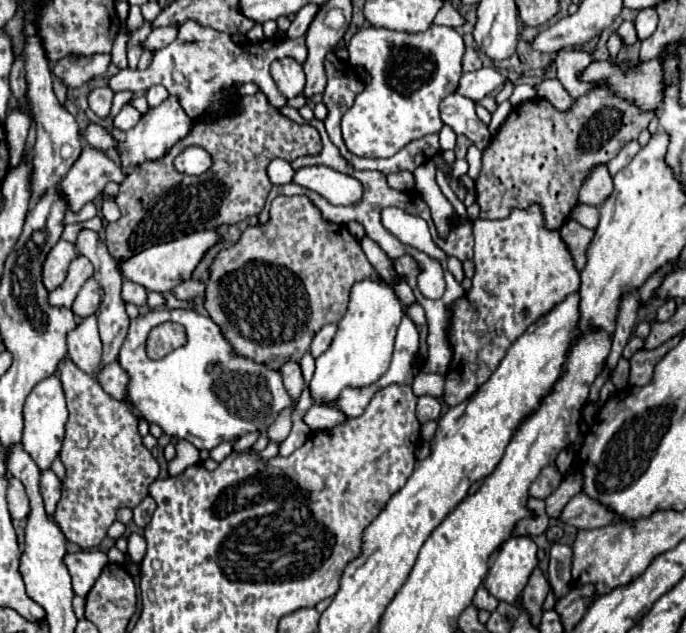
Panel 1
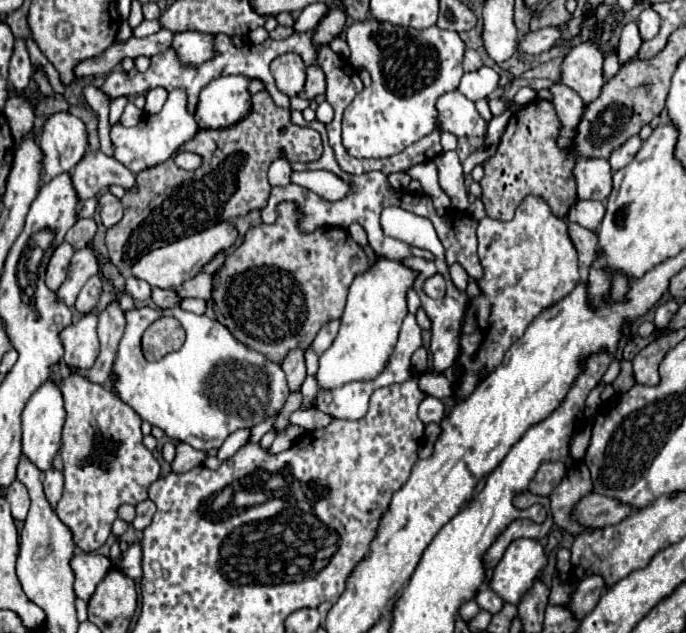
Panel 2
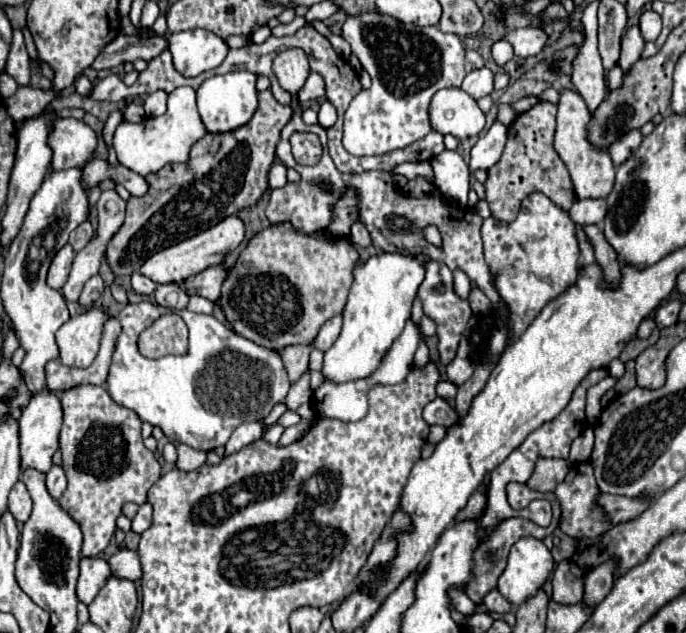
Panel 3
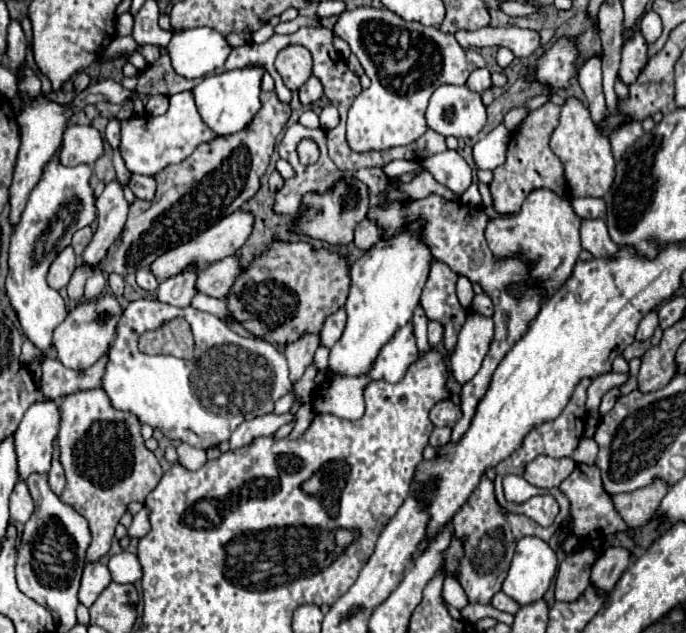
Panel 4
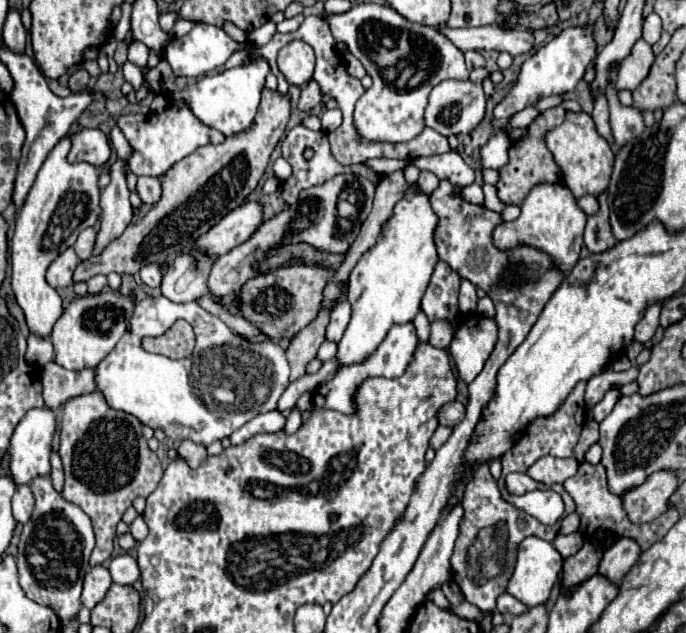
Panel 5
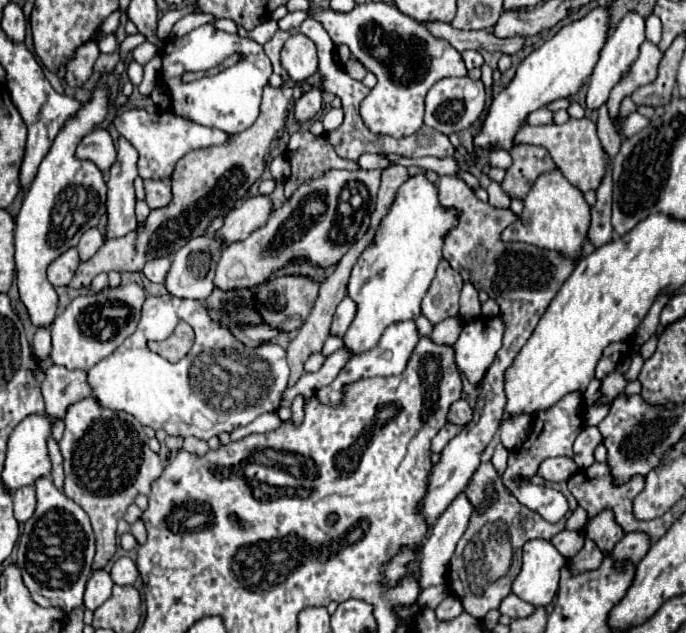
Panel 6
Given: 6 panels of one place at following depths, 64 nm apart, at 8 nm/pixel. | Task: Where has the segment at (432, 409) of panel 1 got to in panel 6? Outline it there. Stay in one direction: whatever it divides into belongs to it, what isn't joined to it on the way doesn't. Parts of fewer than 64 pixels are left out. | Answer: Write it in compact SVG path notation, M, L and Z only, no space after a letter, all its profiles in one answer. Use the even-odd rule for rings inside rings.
M458 400L456 404L452 404L452 408L448 412L448 422L466 426L468 422L472 422L472 414L474 414L472 406L466 400Z

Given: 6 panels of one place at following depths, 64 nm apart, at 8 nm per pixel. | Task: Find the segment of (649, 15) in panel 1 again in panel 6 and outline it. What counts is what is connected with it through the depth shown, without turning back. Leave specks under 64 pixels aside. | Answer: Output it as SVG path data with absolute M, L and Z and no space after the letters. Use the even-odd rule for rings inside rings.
M650 14L646 18L646 40L650 40L652 44L658 44L660 42L660 36L662 36L662 24L660 24L660 18Z

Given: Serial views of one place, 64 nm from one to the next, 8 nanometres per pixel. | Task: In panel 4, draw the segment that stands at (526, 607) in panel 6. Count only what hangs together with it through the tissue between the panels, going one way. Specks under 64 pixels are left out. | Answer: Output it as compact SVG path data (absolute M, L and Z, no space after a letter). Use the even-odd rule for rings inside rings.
M498 592L494 598L492 598L492 606L502 610L502 612L508 612L508 614L516 614L520 610L520 604L516 600L512 600L510 596L506 596L504 592Z

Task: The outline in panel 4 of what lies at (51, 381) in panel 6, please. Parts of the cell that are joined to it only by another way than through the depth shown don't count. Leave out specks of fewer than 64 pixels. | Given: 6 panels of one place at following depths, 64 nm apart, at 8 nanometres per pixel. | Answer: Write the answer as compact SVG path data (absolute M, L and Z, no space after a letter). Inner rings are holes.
M106 356L100 358L92 368L74 372L64 368L56 358L46 358L42 362L42 382L40 382L44 398L58 400L80 390L100 388L100 376L104 374L104 364Z

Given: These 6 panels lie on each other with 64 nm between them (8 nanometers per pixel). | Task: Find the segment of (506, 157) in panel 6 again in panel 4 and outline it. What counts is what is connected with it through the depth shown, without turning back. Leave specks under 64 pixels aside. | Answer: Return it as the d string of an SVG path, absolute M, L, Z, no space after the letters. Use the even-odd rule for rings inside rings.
M498 124L486 138L474 146L474 160L478 168L496 170L506 160L506 150L510 142L510 132L504 124Z

